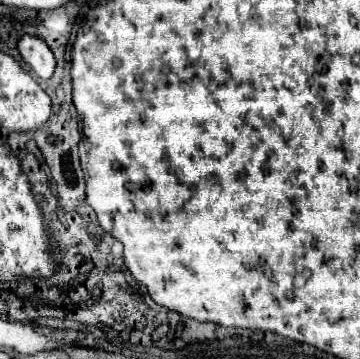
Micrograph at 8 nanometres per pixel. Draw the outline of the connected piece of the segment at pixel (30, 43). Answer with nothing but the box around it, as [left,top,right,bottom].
[18,36,56,80]

